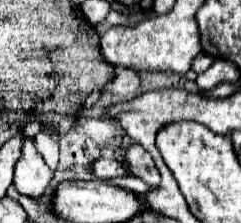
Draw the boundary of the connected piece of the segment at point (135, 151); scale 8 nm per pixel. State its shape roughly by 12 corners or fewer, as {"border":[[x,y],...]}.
{"border":[[128,145],[128,171],[148,185],[160,183],[154,159],[140,145]]}

